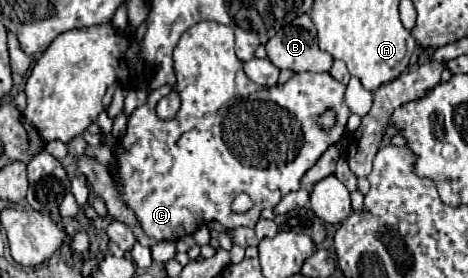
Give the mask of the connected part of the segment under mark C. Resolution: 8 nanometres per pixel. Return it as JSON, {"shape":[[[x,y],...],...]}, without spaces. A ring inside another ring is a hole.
{"shape":[[[200,21],[200,23],[192,25],[192,27],[180,37],[178,45],[174,47],[174,71],[176,71],[176,77],[178,77],[178,87],[176,87],[176,89],[178,89],[178,93],[180,93],[180,109],[178,109],[176,117],[164,121],[164,119],[160,119],[160,117],[156,115],[156,103],[158,103],[164,95],[168,95],[174,87],[166,85],[166,87],[154,89],[154,91],[150,91],[148,101],[146,101],[144,105],[136,107],[134,113],[128,117],[126,133],[122,135],[120,143],[116,141],[116,147],[114,147],[114,173],[112,173],[112,179],[114,179],[114,183],[116,183],[116,189],[118,189],[120,197],[122,197],[122,201],[134,211],[134,215],[136,215],[140,227],[144,229],[144,233],[146,233],[148,237],[156,239],[156,241],[178,241],[178,239],[184,237],[184,235],[192,235],[192,233],[200,227],[200,221],[202,221],[202,223],[212,223],[212,221],[216,221],[216,223],[222,223],[222,225],[228,227],[228,229],[232,229],[232,227],[242,227],[242,225],[244,225],[244,227],[254,227],[256,221],[258,221],[258,217],[260,217],[260,211],[262,211],[262,209],[272,209],[272,207],[276,207],[276,203],[278,203],[286,193],[298,191],[298,189],[300,189],[300,179],[302,179],[302,175],[316,163],[316,159],[318,159],[330,145],[334,145],[336,141],[340,141],[342,135],[344,135],[346,121],[348,121],[348,115],[350,115],[350,111],[348,111],[348,107],[346,107],[346,103],[344,103],[346,85],[342,85],[340,81],[336,81],[330,73],[308,73],[308,71],[304,71],[304,73],[296,73],[294,77],[290,77],[290,79],[288,79],[286,83],[282,83],[282,85],[260,87],[260,85],[252,83],[252,81],[246,77],[246,73],[244,73],[244,69],[242,69],[242,61],[234,55],[234,31],[232,31],[230,27],[224,27],[224,25],[216,23],[216,21]],[[330,107],[332,107],[332,109],[336,111],[336,115],[338,115],[336,127],[332,127],[330,131],[320,131],[318,125],[316,125],[316,117],[318,117],[322,111],[330,109]],[[240,193],[248,193],[248,195],[254,199],[254,207],[252,207],[250,211],[246,211],[246,213],[234,213],[234,211],[232,211],[232,201],[234,201],[234,197],[240,195]]]}

